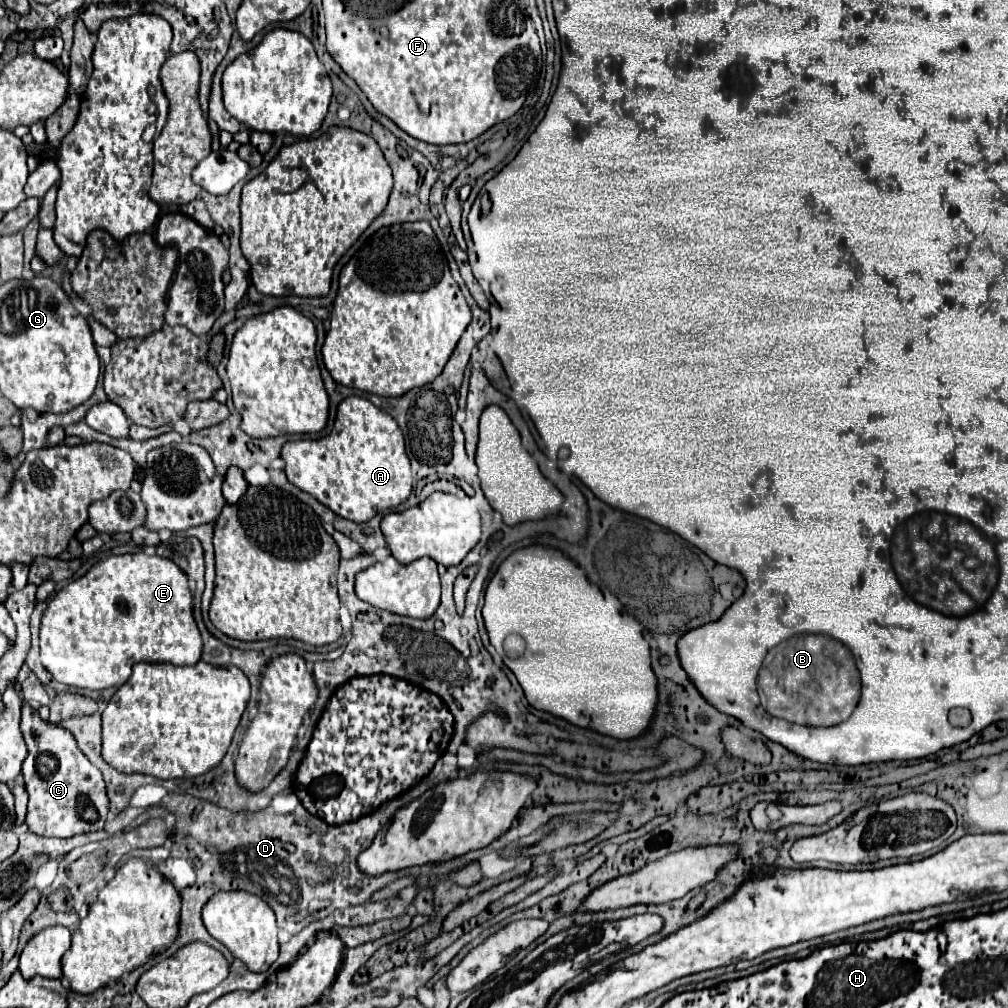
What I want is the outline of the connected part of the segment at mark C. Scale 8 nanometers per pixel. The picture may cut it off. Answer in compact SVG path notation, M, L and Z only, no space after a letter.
M22 706L22 736L28 746L28 756L22 766L26 790L30 794L28 802L28 814L26 814L26 826L30 832L38 836L56 836L56 838L70 838L74 834L86 834L86 832L96 832L102 830L106 824L106 814L108 814L108 794L104 788L104 780L100 770L92 766L92 762L84 756L84 752L78 748L74 736L56 724L44 722L40 714L34 714L30 706Z

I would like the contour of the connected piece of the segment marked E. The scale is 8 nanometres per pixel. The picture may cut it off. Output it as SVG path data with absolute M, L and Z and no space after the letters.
M122 554L96 562L82 578L62 588L48 604L40 626L40 660L54 680L88 690L122 686L136 662L194 666L202 656L202 638L192 614L192 592L186 574L162 556Z

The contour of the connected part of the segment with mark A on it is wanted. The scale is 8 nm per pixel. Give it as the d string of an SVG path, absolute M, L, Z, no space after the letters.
M348 396L338 406L338 416L334 422L334 428L330 436L318 438L318 440L296 440L286 442L282 448L282 458L286 462L286 476L288 480L314 496L318 502L326 504L334 514L354 520L354 522L366 522L374 518L378 512L396 508L398 504L406 502L412 494L412 474L410 474L410 460L406 456L402 430L394 422L390 414L376 408L372 402L360 398L360 396Z

